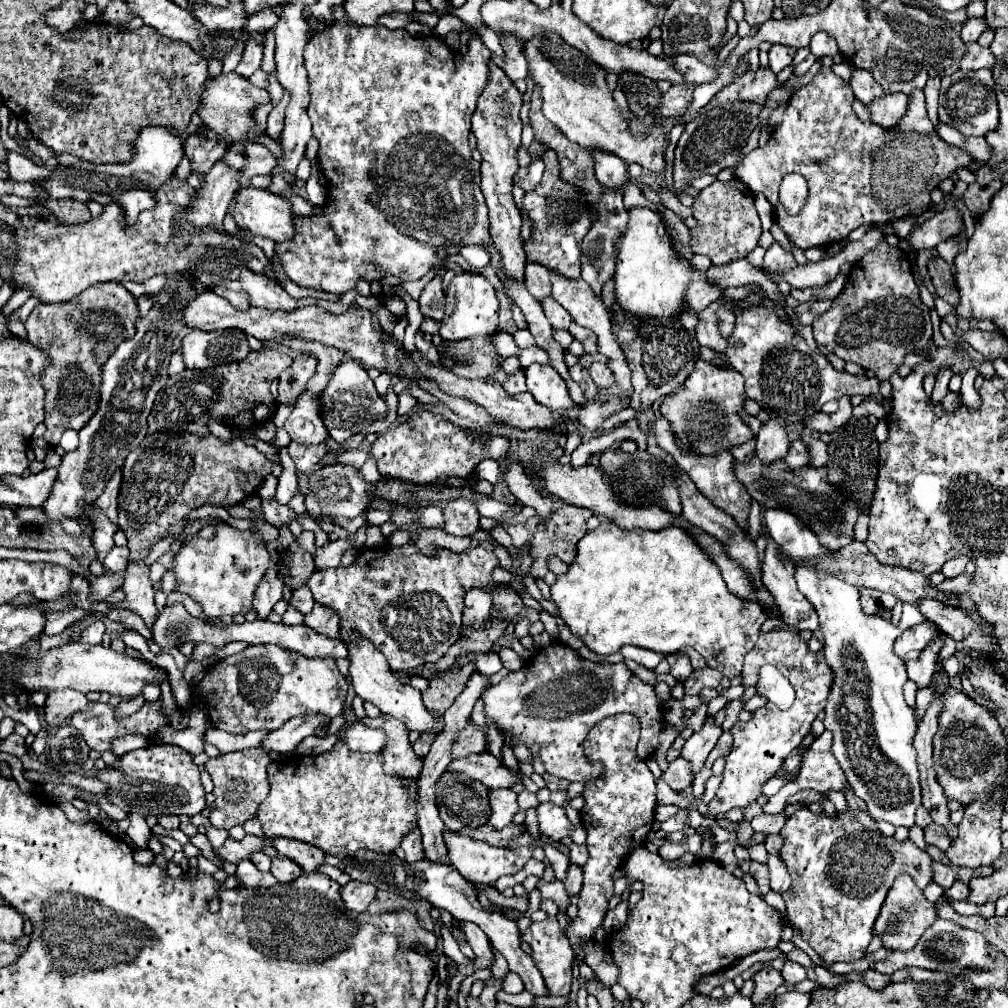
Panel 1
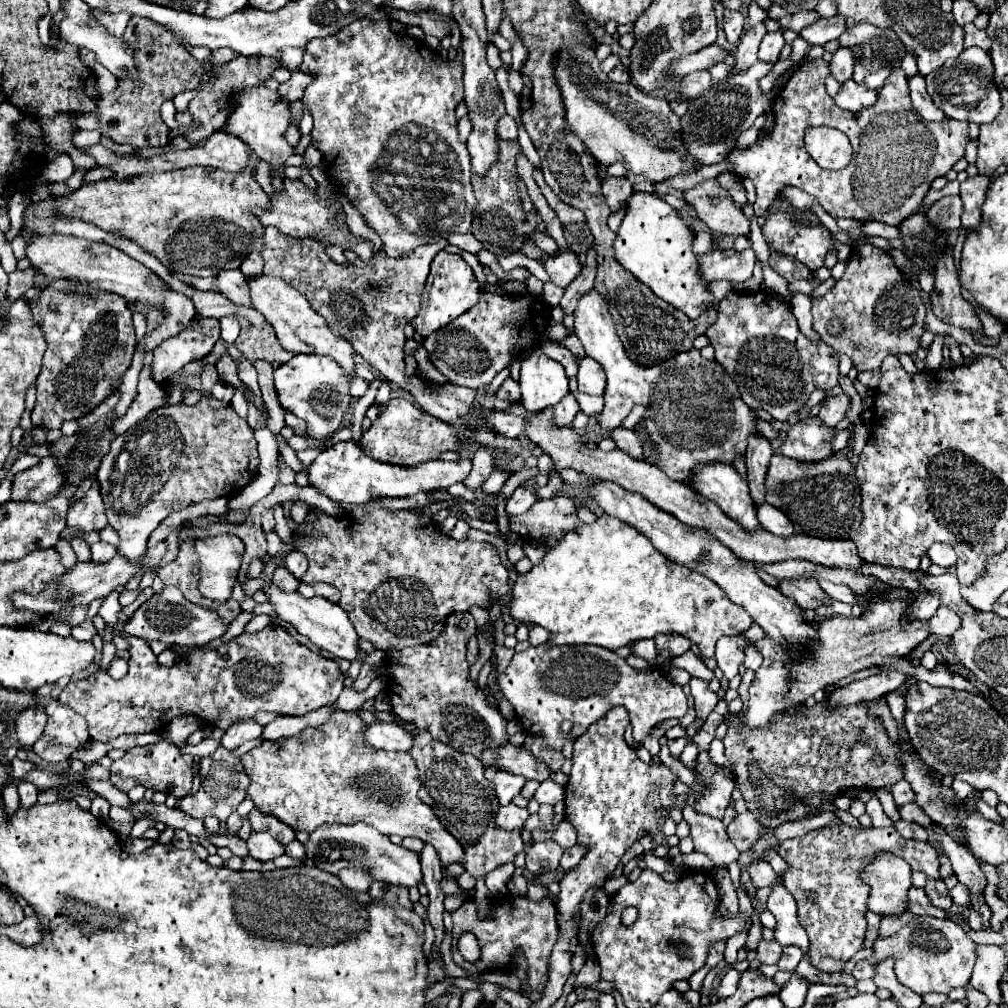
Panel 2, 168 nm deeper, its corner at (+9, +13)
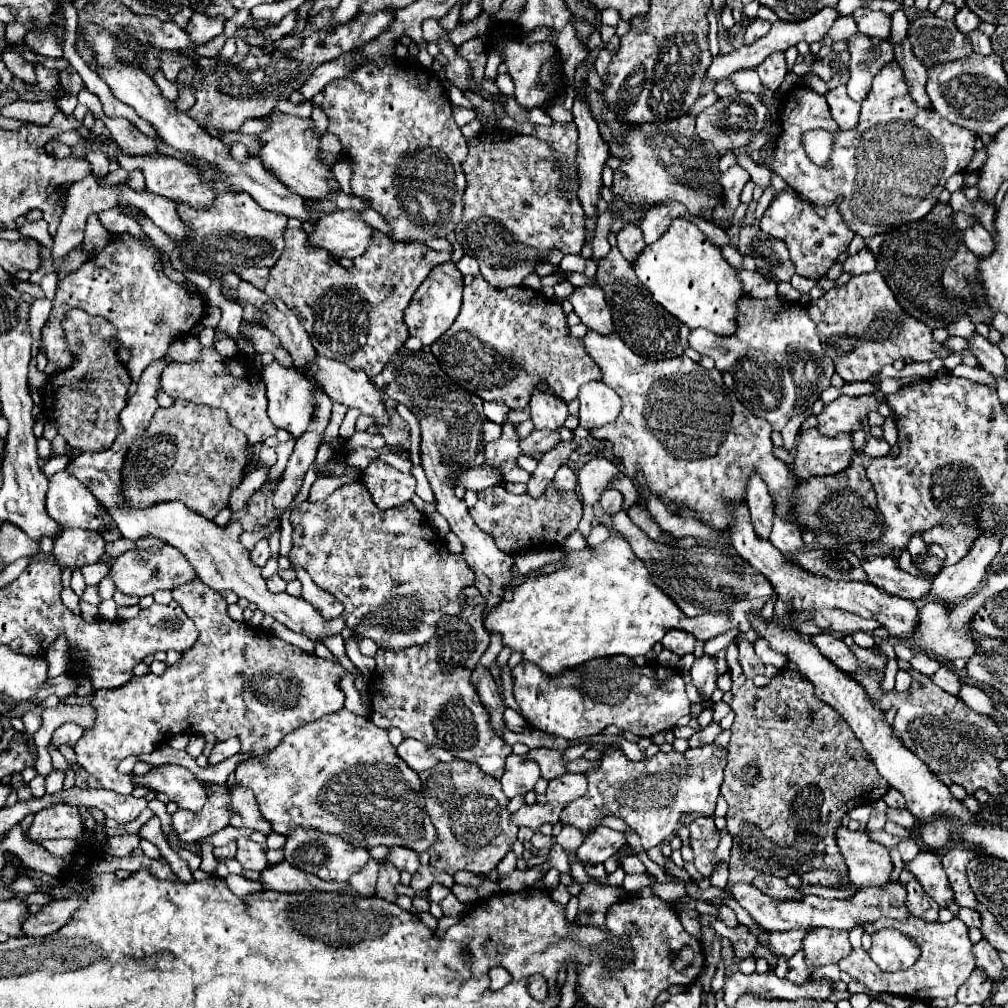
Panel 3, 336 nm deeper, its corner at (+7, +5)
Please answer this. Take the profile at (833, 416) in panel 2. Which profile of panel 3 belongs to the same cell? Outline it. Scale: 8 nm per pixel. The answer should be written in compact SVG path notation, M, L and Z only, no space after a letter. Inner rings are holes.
M861 395L861 397L839 397L831 403L825 403L823 411L817 415L817 429L821 435L837 435L837 433L851 433L867 427L867 415L871 411L881 413L883 417L893 417L889 405L875 395Z

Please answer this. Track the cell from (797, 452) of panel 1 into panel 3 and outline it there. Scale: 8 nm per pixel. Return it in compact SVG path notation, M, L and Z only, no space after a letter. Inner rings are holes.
M815 427L801 433L795 447L793 475L799 479L811 479L817 475L837 475L845 471L857 453L851 434L843 432L835 437L825 437Z

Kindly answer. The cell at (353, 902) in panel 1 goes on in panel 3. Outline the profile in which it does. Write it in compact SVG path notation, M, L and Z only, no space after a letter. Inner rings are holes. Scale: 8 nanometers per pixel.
M371 859L369 865L365 865L361 871L353 873L349 879L349 885L361 895L361 897L371 897L375 893L375 883L377 883L377 871L379 863Z

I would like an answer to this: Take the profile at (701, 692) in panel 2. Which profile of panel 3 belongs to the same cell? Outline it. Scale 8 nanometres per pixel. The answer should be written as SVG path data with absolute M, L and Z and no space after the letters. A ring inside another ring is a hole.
M703 655L699 659L695 659L693 667L691 667L691 681L699 687L699 691L707 697L711 697L711 693L717 687L717 667L715 667L715 655Z

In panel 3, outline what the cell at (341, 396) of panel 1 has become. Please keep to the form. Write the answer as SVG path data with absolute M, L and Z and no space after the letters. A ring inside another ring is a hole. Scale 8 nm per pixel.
M273 361L269 365L263 365L261 377L263 377L263 383L267 387L269 417L271 417L273 425L279 427L279 429L289 431L297 439L307 429L307 425L311 421L311 413L313 413L311 383L301 373L297 373L297 369L293 369L293 367L291 369L281 367L277 361Z

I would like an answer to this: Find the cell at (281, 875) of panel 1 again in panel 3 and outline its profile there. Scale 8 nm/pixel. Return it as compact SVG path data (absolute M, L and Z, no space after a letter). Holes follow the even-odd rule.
M239 837L237 839L237 855L235 855L235 859L243 865L243 869L263 871L267 867L265 851L261 849L259 843L253 843L249 837Z

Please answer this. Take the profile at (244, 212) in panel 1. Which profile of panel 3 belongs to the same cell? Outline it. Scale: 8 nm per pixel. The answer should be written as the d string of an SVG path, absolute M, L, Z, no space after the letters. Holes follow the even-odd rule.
M335 211L315 225L315 233L311 235L309 243L327 249L335 259L355 259L367 251L373 233L375 229L365 223L359 213Z

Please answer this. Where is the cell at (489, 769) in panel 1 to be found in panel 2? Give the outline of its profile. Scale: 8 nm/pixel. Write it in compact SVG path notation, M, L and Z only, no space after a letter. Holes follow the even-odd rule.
M511 743L499 747L499 751L495 751L495 755L491 755L491 751L487 751L487 755L483 755L483 759L479 759L485 769L487 767L499 767L501 771L511 771L513 775L523 775L525 779L535 779L535 781L545 781L549 777L549 767L535 759L525 747L515 747Z

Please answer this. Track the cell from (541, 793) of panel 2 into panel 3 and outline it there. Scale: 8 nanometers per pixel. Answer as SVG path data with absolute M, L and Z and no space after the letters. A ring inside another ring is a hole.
M565 773L563 777L557 777L549 783L545 797L565 807L573 799L585 795L585 791L587 791L587 779L583 773Z

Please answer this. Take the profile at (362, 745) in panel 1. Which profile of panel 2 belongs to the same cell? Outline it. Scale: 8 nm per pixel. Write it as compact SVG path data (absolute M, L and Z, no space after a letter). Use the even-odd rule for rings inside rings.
M387 721L367 723L363 729L363 739L371 743L371 747L385 751L407 751L413 743L411 735L403 727Z

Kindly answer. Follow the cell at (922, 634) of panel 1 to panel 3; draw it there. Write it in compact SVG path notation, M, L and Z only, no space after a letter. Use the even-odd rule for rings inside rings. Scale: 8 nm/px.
M983 533L977 537L969 553L955 565L943 567L931 583L931 595L953 603L977 591L985 571L1001 547L1001 533Z

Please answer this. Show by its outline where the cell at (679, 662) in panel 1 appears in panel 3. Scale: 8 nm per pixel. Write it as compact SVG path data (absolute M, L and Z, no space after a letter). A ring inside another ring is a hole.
M677 629L667 631L665 637L661 639L663 647L669 649L669 651L673 651L673 653L677 653L679 657L685 655L685 653L693 653L695 641L697 641L697 639L695 639L693 635L689 635L687 631L677 631Z

